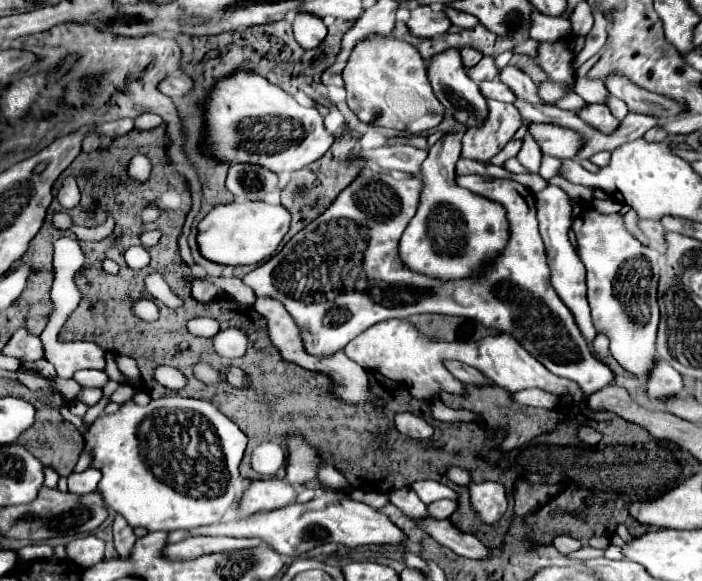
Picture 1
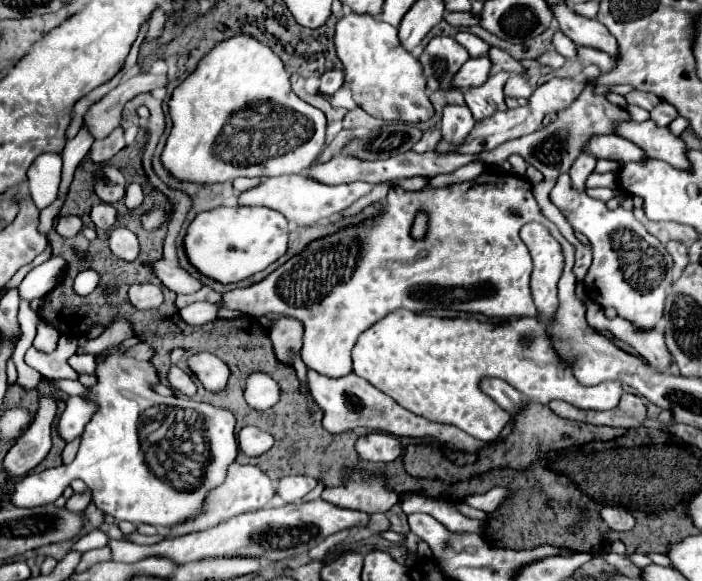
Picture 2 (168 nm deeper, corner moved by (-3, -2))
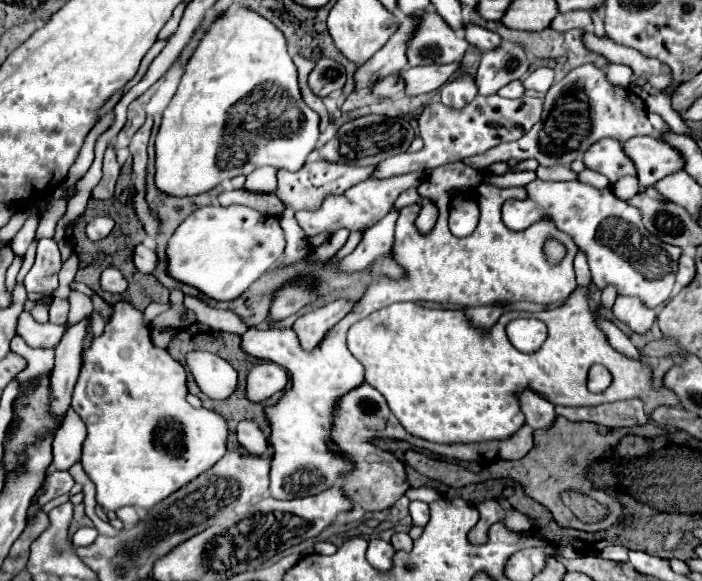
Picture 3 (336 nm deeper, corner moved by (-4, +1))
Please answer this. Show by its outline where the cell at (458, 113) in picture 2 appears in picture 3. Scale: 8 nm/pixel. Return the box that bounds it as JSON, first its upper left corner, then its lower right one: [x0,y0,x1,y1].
[440,74,476,110]

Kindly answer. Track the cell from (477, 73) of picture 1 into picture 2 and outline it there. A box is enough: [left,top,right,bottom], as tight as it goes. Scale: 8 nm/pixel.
[453,55,491,87]

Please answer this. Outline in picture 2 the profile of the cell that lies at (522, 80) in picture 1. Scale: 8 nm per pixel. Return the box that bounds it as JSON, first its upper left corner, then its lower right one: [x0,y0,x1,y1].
[487,47,525,75]

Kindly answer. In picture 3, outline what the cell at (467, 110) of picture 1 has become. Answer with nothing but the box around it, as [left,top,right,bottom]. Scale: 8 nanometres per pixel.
[408,10,468,66]

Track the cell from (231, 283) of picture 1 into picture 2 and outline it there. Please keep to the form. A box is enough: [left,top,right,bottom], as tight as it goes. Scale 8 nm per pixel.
[147,259,201,293]

